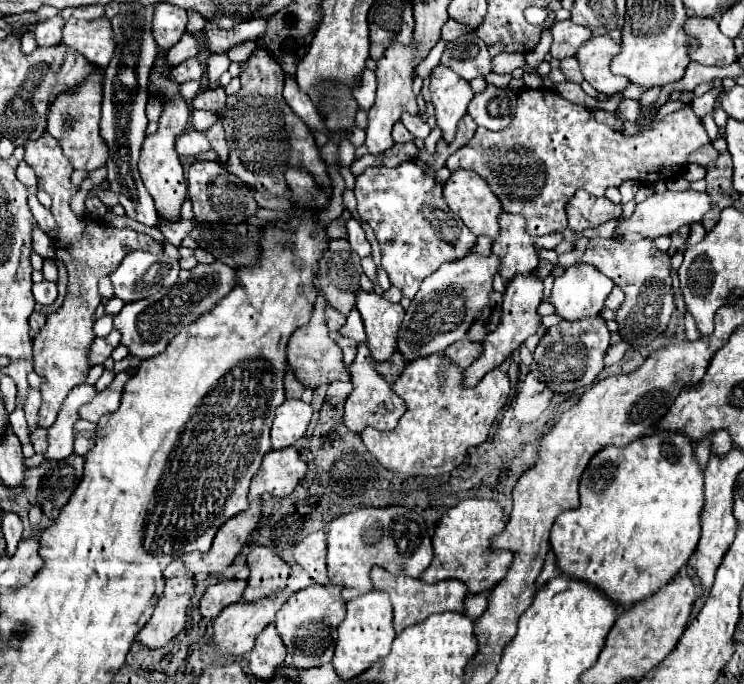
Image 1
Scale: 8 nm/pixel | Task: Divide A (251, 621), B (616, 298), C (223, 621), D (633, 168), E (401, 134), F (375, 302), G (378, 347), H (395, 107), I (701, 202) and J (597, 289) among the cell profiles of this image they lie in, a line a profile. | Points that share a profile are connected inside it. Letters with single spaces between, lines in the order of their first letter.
A C
B
D
E
F G
H
I
J

